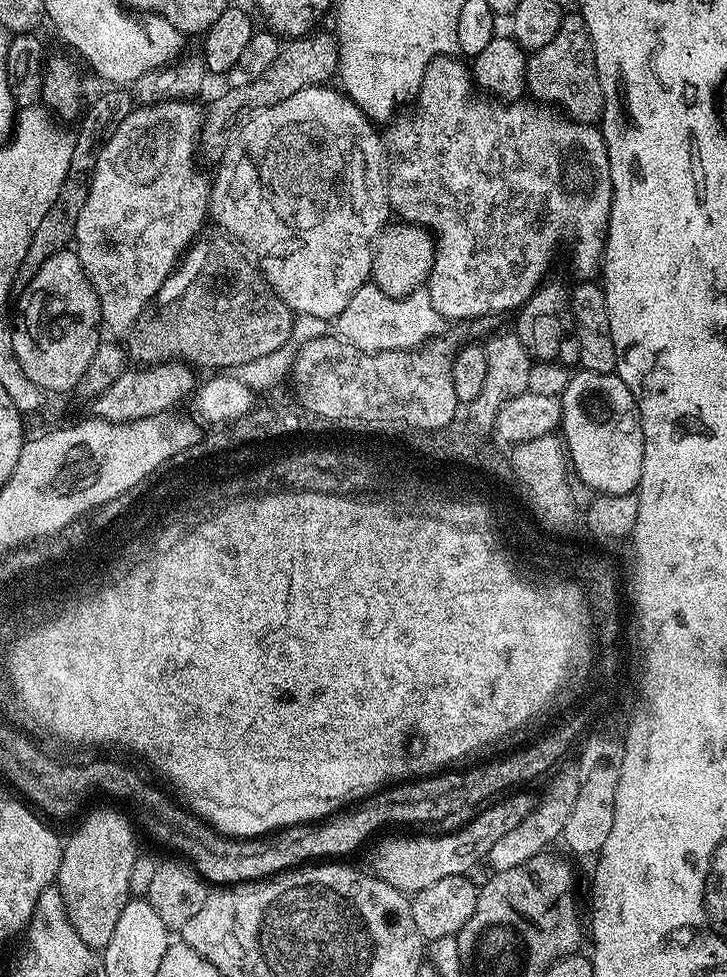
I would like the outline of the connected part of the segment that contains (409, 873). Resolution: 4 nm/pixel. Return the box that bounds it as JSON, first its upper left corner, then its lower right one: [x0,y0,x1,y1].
[371,800,526,894]

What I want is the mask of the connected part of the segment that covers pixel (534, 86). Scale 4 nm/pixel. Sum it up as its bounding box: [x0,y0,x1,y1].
[526,14,604,122]

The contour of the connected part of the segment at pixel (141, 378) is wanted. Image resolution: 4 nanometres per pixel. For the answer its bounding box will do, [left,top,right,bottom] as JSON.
[94,362,198,422]

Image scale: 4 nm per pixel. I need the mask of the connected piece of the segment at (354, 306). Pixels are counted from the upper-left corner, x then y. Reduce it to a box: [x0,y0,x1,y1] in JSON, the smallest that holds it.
[334,282,442,352]

